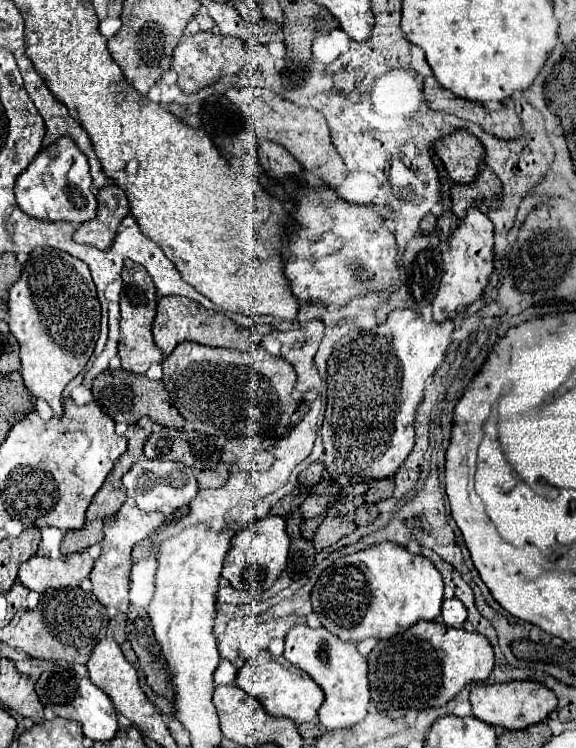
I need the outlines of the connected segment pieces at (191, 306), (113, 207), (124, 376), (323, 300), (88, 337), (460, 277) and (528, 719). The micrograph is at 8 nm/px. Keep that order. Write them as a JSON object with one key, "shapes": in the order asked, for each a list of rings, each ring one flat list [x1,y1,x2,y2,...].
{"shapes":[[[170,295,170,297,160,297,158,299,158,311,156,311,156,319,154,319,154,329,152,331,154,331,154,341,156,341,158,349,162,349,164,355,170,355,174,351,174,347,178,343,182,343,182,341,194,341,194,343,210,345,210,347,252,351,252,349,258,347,258,341,262,341,258,337,268,335,272,331,272,327,270,325,254,325,250,317,242,314,230,312,228,317,226,315,218,315,216,311,202,307,200,303,196,303,192,299,172,297]],[[106,185,98,193,98,213,92,221,82,223,76,233,74,241,92,245,98,249,108,249,114,243,116,231,120,221,130,213,128,199,118,185]],[[116,369,116,371,100,373,94,381,92,391,98,407,114,421,124,421,132,425,132,423,138,423,140,417,150,417,154,423,162,427,174,427,174,429,184,427,184,417,178,413,178,409,170,401,170,395,166,393,162,381,150,381,144,375,134,375,124,369]],[[298,187,298,201,292,207,292,215,298,221,298,229,290,233,290,245,284,247,286,277,290,279,292,293,300,303,320,303,320,305,348,305,354,297,364,297,366,293,388,291,400,277,396,255,398,247,392,231,388,231,386,221,374,211,372,205,354,205,336,195,334,189,308,189]],[[36,248,24,265,22,277,14,287,10,287,8,325,20,345,20,375,24,379,24,385,32,395,44,399,58,417,62,391,86,367,100,333,100,301,96,297,96,287,90,277,88,265,58,249]],[[470,209,466,219,458,225,458,229,450,235,450,249,448,253,442,255,444,259,444,275,442,275,442,283,440,289,434,297,434,321,442,323,450,317,454,317,454,313,460,307,468,307,470,303,478,301,488,285,490,273,494,271,494,255,492,255,492,247,494,247,494,227,492,221,480,211,480,209]],[[510,681,510,683,496,683,496,685,476,685,470,691,472,713,480,721,488,725,498,725,510,731,520,731,530,725,542,723,548,715,556,709,556,695,542,683,536,681]]]}

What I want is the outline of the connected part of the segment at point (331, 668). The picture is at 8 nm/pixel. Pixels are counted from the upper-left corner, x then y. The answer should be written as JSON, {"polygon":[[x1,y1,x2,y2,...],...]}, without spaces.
{"polygon":[[296,625,286,635,284,657,298,669,304,669,324,691,324,703,318,711,318,723,326,731,350,729,366,715,370,701,368,689,368,665,356,651,354,643,344,643,324,627,312,629,308,625]]}

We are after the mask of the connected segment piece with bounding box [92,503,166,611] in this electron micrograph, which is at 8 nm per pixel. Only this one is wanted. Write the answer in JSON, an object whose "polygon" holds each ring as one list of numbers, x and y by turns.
{"polygon":[[124,503,120,511,114,517,108,517,104,521,104,541,102,541,102,555,96,559,92,567,92,585,94,585,94,595,104,607,114,607,118,611,128,611,128,591,130,591,130,567,132,567,132,549,138,541,146,539,152,535,162,523,164,523,164,513,144,513,136,505]]}

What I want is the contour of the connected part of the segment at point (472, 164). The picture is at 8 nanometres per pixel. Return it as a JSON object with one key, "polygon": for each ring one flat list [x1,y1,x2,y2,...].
{"polygon":[[456,131,448,137,442,137,434,149,454,183,464,185,474,181,484,159,484,147,472,133]]}

